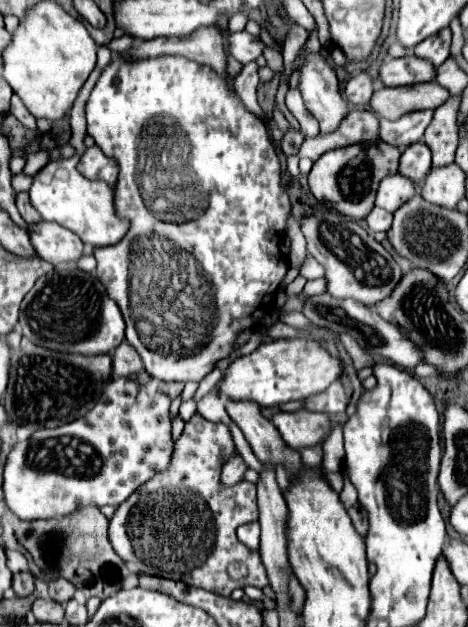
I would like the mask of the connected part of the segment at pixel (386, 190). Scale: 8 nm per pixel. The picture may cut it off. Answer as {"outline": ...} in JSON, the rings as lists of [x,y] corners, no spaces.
{"outline":[[[392,174],[380,182],[380,188],[376,194],[376,206],[388,212],[396,212],[414,194],[416,194],[416,184],[412,184],[406,176]]]}

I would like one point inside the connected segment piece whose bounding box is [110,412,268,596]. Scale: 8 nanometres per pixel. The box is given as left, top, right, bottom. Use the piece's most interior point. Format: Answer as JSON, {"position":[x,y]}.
{"position":[181,525]}

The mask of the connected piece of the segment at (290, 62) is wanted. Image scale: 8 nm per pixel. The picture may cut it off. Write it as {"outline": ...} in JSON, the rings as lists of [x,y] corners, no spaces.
{"outline":[[[296,24],[284,41],[282,56],[287,83],[289,82],[290,74],[292,73],[295,57],[299,54],[299,51],[308,39],[308,36],[308,32],[302,26]]]}

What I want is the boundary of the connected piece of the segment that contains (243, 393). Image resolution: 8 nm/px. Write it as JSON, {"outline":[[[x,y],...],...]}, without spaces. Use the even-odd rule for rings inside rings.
{"outline":[[[270,340],[260,344],[252,354],[236,358],[228,370],[226,376],[220,382],[220,394],[228,396],[230,400],[254,400],[260,406],[278,406],[290,400],[306,400],[308,396],[316,392],[324,392],[332,382],[336,382],[342,376],[342,362],[340,358],[332,356],[328,350],[324,350],[314,340]]]}

